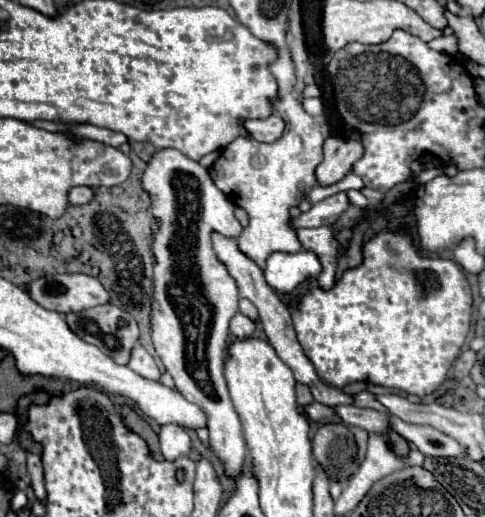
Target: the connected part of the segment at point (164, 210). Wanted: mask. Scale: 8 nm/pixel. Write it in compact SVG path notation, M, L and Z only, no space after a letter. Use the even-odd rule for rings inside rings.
M157 149L151 155L141 185L151 201L147 213L159 225L151 235L155 257L149 315L153 347L179 393L205 413L211 449L225 465L225 473L237 477L247 461L247 445L227 391L223 361L229 321L239 309L239 289L227 267L217 259L211 233L219 231L237 239L243 227L233 215L233 203L215 187L209 171L175 149Z

